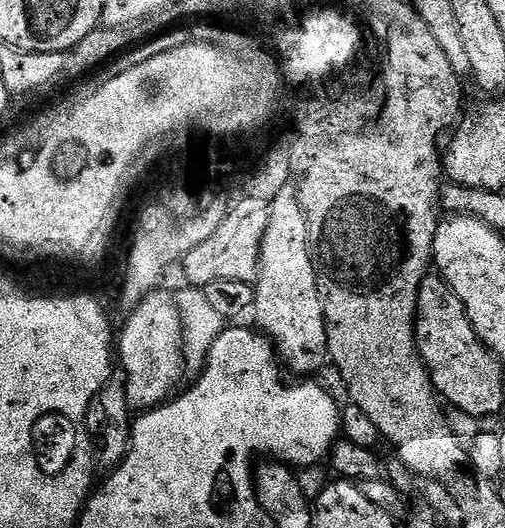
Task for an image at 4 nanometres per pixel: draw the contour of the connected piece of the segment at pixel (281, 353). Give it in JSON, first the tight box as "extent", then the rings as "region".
{"extent":[254,189,328,377],"region":[[[284,189],[269,203],[269,221],[261,241],[259,278],[255,280],[254,326],[271,340],[276,356],[295,377],[311,377],[328,362],[327,330],[307,244],[307,222],[294,190]]]}

